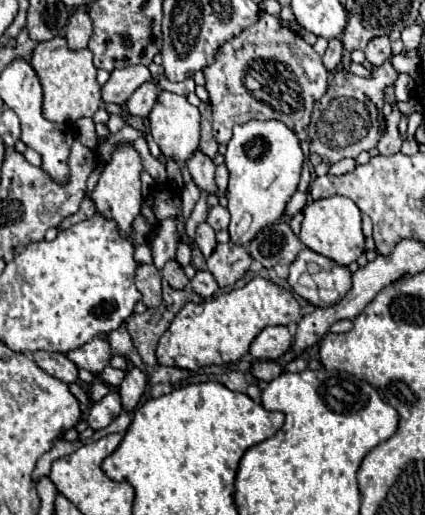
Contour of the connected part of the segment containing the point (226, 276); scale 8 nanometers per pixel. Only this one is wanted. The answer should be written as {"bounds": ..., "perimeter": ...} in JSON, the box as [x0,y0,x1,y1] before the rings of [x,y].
{"bounds":[208,243,252,287],"perimeter":[[[218,243],[214,253],[208,257],[208,271],[214,275],[218,287],[230,287],[244,277],[252,263],[252,257],[242,245]]]}

